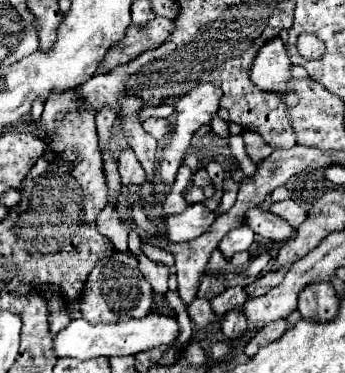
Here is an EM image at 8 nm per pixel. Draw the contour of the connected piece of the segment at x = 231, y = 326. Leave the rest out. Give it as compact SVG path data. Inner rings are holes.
M231 311L231 313L225 315L225 319L221 323L221 331L227 339L239 339L243 333L249 331L249 323L247 323L243 313Z

